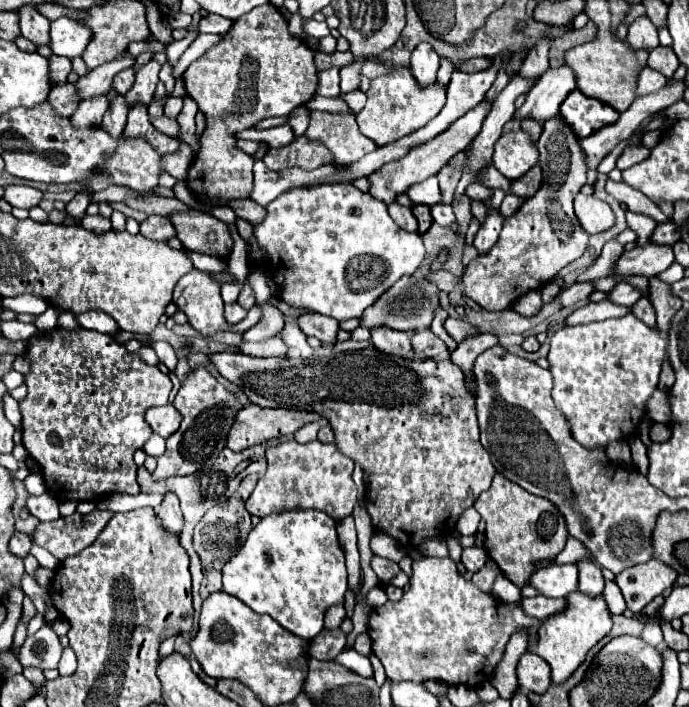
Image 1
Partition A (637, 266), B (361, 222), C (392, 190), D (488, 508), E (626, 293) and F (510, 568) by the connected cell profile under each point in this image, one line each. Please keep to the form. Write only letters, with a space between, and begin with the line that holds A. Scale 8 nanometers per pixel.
A
B
C
D F
E

